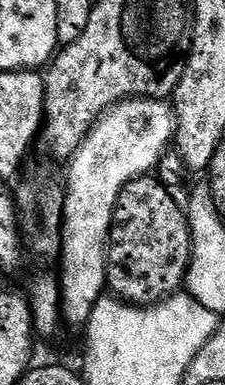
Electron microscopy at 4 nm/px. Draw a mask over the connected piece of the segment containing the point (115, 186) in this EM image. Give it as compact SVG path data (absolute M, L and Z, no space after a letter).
M128 99L107 110L87 133L74 157L66 177L66 197L62 228L62 246L58 254L57 280L63 294L63 320L68 326L86 326L91 312L107 289L107 236L111 233L111 220L121 191L133 179L146 177L158 166L175 135L175 111L163 99Z

